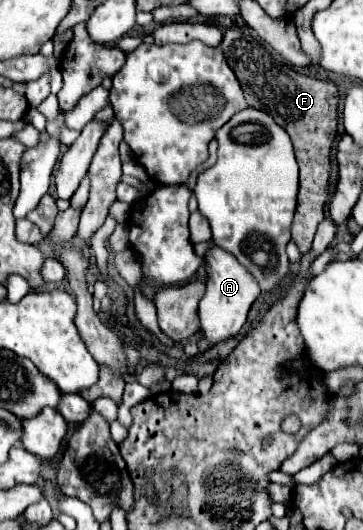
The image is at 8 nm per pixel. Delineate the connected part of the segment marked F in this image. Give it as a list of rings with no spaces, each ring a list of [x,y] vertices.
[[[228,28],[220,48],[226,54],[228,66],[234,70],[248,106],[270,114],[292,138],[296,160],[300,164],[300,192],[298,208],[292,224],[292,240],[300,254],[306,254],[312,246],[316,226],[324,218],[324,204],[330,190],[330,154],[338,132],[338,104],[340,92],[336,84],[316,80],[306,74],[298,74],[292,66],[274,60],[274,56],[258,40],[246,38],[240,30]]]

